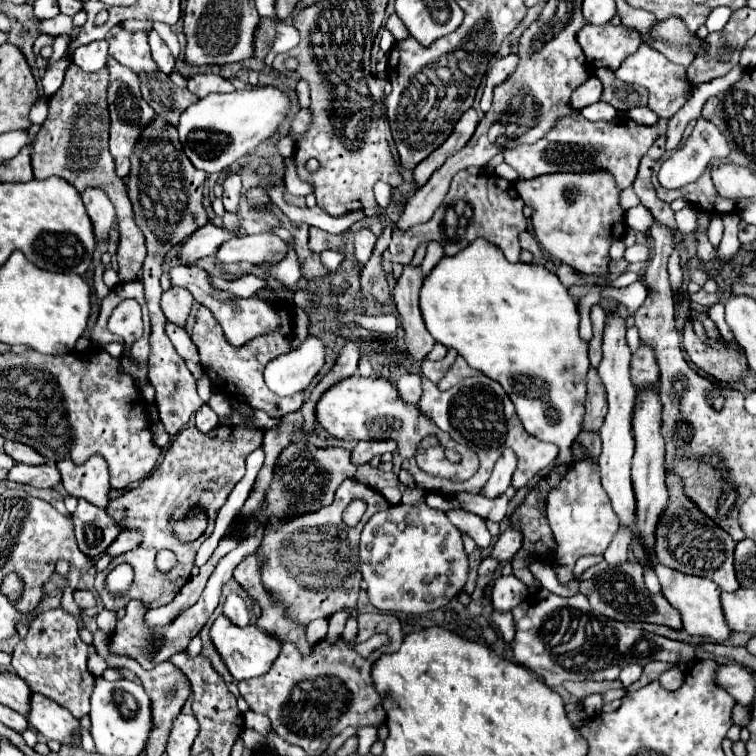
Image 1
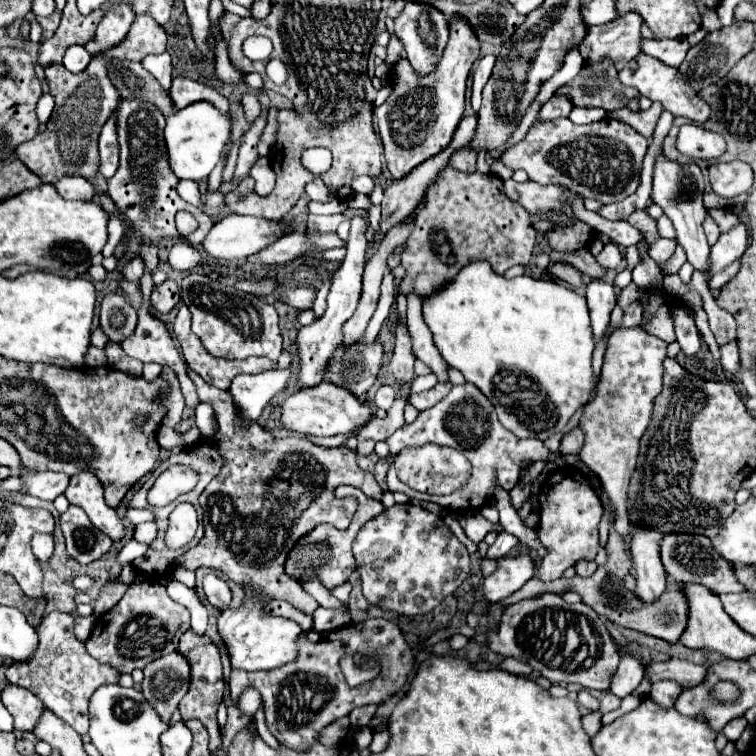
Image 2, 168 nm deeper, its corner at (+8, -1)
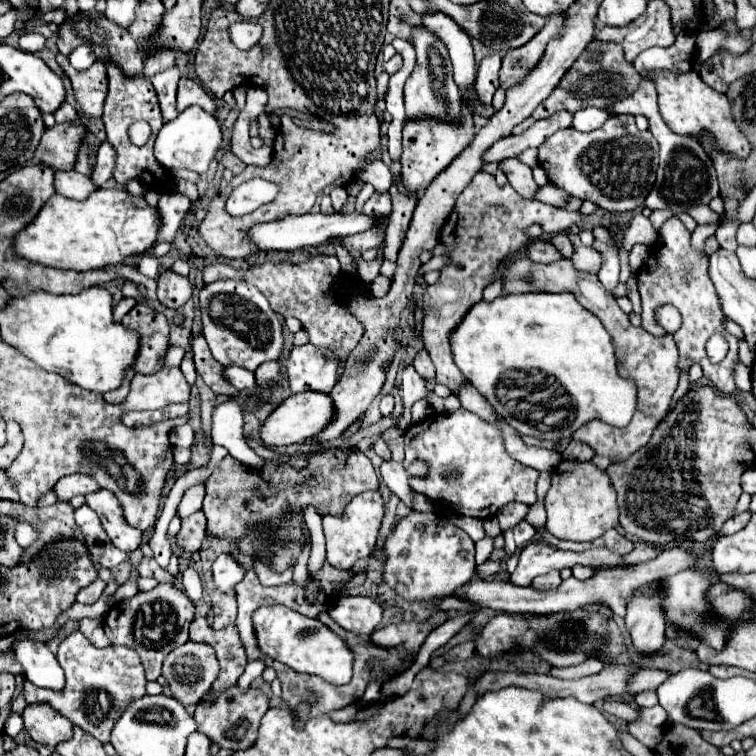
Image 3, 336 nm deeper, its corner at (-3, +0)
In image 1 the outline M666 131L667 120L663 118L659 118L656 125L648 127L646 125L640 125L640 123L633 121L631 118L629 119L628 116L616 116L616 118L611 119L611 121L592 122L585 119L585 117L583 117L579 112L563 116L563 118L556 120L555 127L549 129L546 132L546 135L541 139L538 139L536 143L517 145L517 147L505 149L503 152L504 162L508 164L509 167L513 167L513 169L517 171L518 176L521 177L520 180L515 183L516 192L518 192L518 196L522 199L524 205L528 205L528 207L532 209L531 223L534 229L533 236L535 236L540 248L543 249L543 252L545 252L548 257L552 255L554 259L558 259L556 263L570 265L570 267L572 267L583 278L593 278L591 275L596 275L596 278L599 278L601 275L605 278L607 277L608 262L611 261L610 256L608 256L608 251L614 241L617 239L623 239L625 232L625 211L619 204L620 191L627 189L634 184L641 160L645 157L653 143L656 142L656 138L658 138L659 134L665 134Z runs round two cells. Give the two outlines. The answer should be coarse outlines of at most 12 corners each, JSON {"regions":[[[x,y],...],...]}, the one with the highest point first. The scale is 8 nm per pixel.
{"regions":[[[628,116],[556,120],[536,143],[503,152],[523,180],[606,171],[634,184],[667,131]],[[606,171],[551,173],[515,188],[548,257],[607,277],[623,239]]]}

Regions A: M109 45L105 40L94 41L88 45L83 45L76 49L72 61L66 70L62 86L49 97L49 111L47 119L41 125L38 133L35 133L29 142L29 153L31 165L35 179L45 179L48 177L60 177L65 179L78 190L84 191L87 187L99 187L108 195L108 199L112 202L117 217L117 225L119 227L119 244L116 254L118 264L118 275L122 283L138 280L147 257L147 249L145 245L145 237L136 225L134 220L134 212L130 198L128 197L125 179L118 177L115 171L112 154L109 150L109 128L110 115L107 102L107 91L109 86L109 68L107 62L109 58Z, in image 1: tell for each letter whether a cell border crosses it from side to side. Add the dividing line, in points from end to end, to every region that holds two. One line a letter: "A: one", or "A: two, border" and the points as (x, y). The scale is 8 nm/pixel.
A: two, border (73, 62), (86, 72), (93, 72), (106, 66)

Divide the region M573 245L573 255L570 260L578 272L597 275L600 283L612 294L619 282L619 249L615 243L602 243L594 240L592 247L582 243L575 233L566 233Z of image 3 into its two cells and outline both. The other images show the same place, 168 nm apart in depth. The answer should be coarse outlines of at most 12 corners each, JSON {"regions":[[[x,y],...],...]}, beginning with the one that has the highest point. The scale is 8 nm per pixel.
{"regions":[[[566,234],[573,245],[570,258],[578,272],[598,275],[600,253]],[[594,240],[602,260],[597,278],[608,294],[619,282],[619,249]]]}

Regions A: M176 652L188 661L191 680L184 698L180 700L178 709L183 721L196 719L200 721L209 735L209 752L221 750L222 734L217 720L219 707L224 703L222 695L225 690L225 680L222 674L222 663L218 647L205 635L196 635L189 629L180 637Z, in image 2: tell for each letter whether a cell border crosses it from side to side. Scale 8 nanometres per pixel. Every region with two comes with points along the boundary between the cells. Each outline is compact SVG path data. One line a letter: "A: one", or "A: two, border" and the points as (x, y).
A: one

